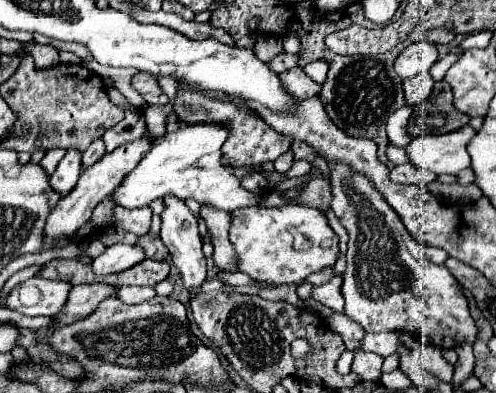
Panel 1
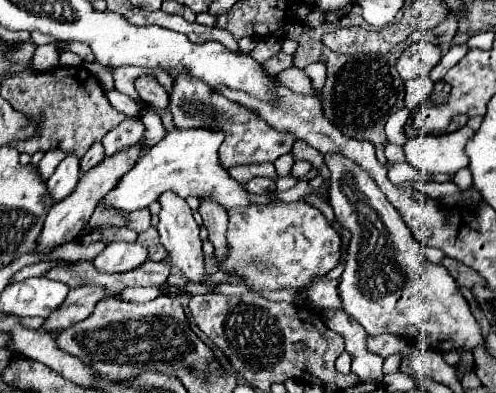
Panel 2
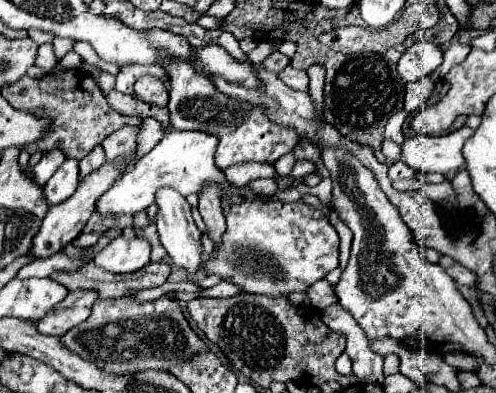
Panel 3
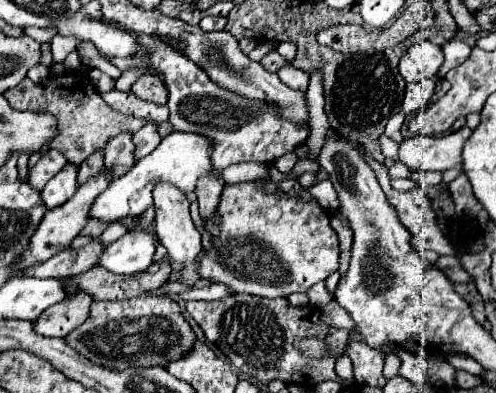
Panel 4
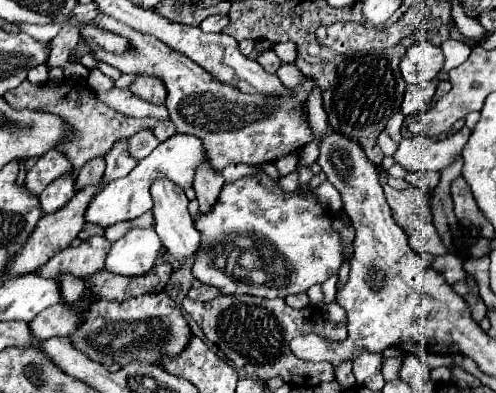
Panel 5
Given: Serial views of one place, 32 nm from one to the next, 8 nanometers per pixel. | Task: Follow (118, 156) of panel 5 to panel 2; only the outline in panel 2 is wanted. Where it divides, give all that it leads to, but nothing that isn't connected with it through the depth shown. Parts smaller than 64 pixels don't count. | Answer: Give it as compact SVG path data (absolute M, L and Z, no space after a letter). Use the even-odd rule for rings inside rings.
M128 116L122 124L118 124L116 128L112 128L112 132L108 132L104 136L102 144L106 148L106 156L112 156L122 146L136 144L142 134L144 134L144 124L142 124L140 116Z

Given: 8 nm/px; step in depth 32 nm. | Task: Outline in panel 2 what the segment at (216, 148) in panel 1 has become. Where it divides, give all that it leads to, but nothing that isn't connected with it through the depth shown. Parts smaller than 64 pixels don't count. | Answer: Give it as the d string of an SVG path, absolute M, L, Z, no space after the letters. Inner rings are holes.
M180 128L180 130L166 132L166 136L156 146L152 146L128 174L122 176L120 184L104 196L102 204L112 206L114 210L132 212L132 210L148 208L156 200L156 196L160 196L160 192L172 190L180 198L188 198L188 196L196 196L198 200L210 198L212 202L220 204L224 210L230 210L236 206L266 204L273 196L282 202L295 202L303 199L312 191L307 181L300 180L289 190L277 191L273 195L258 196L258 194L246 192L244 186L236 182L228 174L228 170L222 168L218 160L218 148L222 142L224 142L224 132L216 132L212 128Z

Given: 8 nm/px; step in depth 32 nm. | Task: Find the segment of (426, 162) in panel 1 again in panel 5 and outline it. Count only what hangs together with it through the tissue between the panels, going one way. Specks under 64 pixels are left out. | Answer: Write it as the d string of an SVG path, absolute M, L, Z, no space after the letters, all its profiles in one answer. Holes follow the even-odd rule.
M464 126L460 132L444 140L434 140L428 136L402 138L394 154L394 160L402 164L408 172L428 172L428 170L442 172L460 156L468 136L470 128Z

